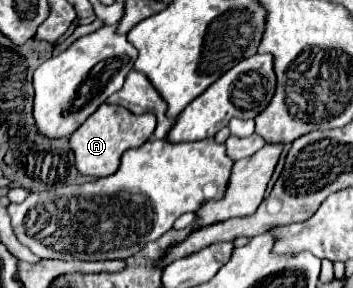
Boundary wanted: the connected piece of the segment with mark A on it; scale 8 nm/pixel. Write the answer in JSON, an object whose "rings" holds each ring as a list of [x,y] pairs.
{"rings":[[[102,104],[88,120],[70,136],[70,148],[74,152],[74,164],[80,174],[92,178],[104,178],[118,170],[122,152],[144,144],[156,128],[156,116],[152,112],[146,114],[132,114],[122,106]]]}

